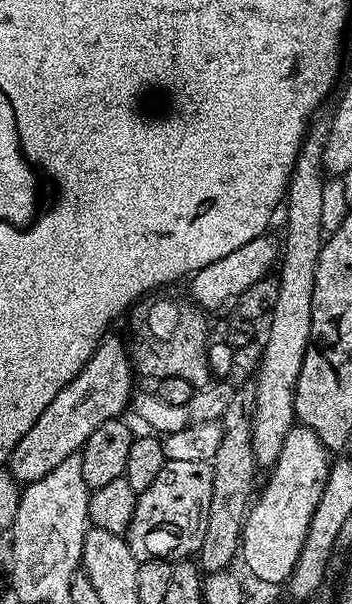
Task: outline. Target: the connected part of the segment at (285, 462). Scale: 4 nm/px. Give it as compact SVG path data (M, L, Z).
M295 426L284 438L284 446L273 468L269 469L266 485L262 493L257 493L256 499L250 504L246 513L246 522L242 525L242 539L240 541L240 560L246 563L246 568L258 580L266 584L285 585L290 579L292 570L300 558L300 550L306 541L308 526L312 524L312 514L316 514L316 506L324 494L326 479L332 467L328 459L328 449L312 434L312 430Z

